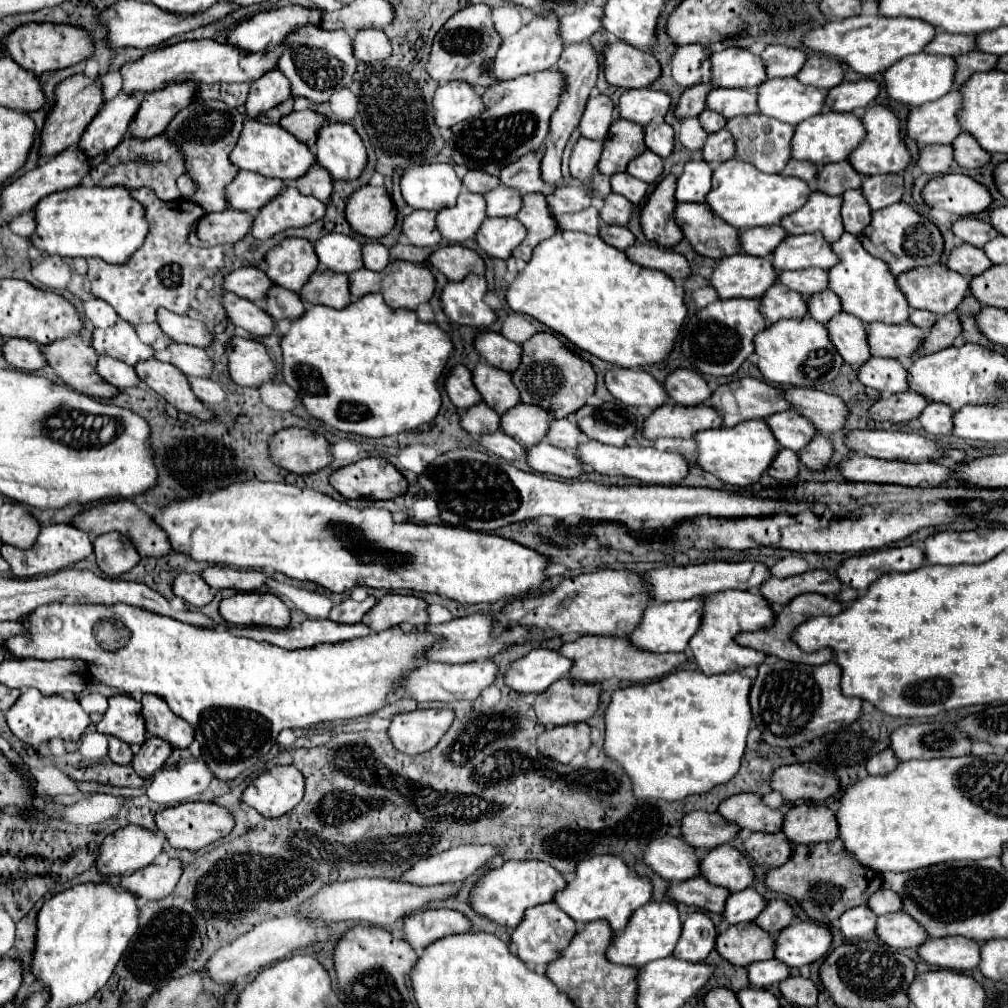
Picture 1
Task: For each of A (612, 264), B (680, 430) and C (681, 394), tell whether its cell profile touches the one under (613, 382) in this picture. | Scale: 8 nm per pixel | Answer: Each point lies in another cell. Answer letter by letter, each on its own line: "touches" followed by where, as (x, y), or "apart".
A: touches (629, 367)
B: touches (658, 407)
C: touches (666, 392)

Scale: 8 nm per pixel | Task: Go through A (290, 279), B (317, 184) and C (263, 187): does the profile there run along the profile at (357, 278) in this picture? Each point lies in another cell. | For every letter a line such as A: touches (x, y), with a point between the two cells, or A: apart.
A: apart
B: apart
C: apart

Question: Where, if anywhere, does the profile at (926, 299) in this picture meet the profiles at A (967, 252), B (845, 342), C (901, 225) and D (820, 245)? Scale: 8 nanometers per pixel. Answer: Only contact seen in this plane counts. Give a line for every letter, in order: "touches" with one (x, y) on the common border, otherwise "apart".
A: touches (956, 271)
B: apart
C: touches (917, 267)
D: apart

